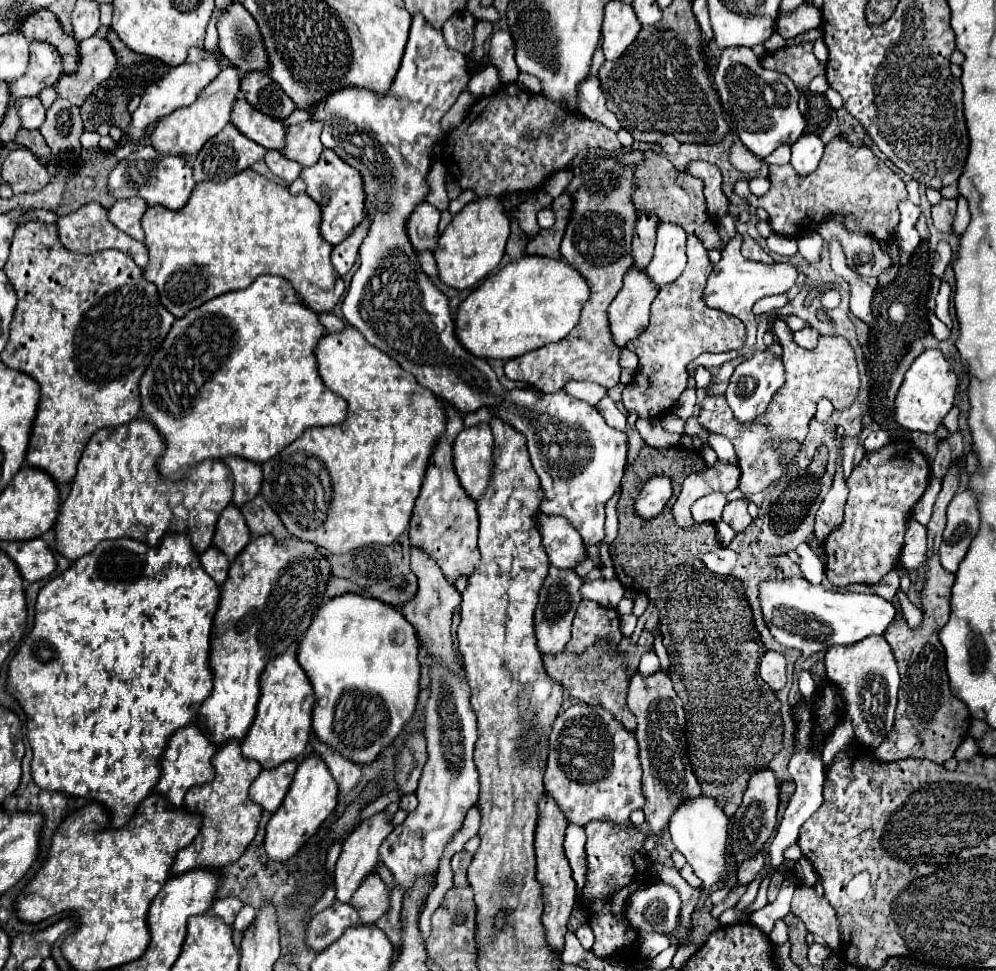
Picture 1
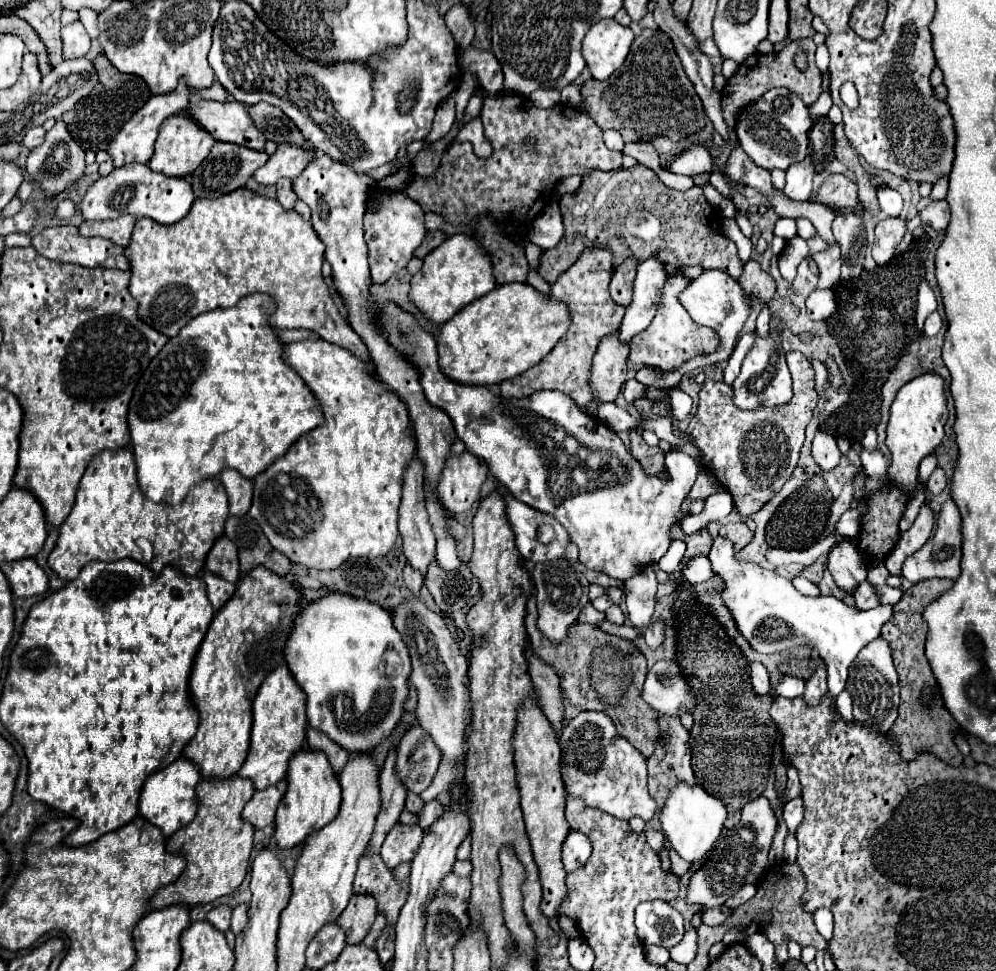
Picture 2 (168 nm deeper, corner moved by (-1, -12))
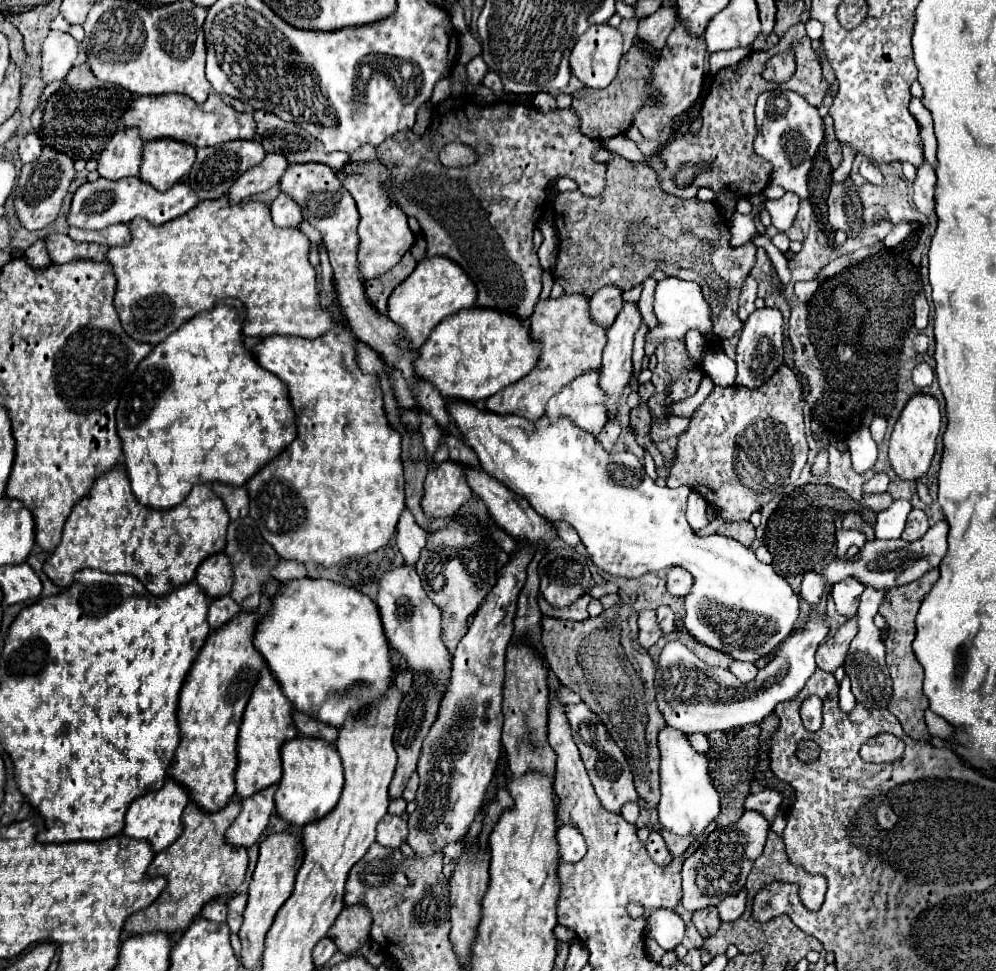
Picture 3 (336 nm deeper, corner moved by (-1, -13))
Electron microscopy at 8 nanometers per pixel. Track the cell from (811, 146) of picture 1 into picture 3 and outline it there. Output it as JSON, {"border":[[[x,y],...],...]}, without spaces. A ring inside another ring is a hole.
{"border":[[[785,192],[779,200],[767,200],[765,210],[771,214],[773,226],[785,232],[799,210],[799,196],[795,192]]]}

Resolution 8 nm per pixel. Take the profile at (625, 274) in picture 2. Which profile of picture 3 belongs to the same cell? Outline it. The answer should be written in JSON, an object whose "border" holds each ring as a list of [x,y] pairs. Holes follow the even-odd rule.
{"border":[[[603,286],[595,296],[591,296],[591,316],[599,320],[599,324],[611,326],[623,306],[621,294],[623,290],[619,290],[619,286]]]}

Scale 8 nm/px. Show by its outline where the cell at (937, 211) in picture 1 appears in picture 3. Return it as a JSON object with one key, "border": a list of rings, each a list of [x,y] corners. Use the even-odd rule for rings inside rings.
{"border":[[[923,164],[923,168],[917,168],[917,178],[913,182],[915,206],[927,218],[935,214],[935,184],[937,184],[937,176],[929,164]]]}

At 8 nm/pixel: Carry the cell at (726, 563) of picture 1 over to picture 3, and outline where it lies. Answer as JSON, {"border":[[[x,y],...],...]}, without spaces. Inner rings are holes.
{"border":[[[675,566],[667,572],[667,590],[673,596],[687,596],[693,586],[693,576],[681,566]]]}

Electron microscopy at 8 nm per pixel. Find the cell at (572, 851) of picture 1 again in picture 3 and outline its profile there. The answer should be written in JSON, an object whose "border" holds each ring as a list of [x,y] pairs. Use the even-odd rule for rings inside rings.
{"border":[[[559,826],[559,830],[557,830],[557,842],[559,842],[561,862],[575,864],[575,862],[579,862],[587,854],[585,838],[573,826]]]}

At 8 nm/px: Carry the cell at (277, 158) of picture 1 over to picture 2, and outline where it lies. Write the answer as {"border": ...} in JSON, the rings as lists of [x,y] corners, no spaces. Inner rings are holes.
{"border":[[[279,179],[277,181],[277,201],[283,205],[285,211],[293,209],[297,203],[297,195],[291,189],[291,181],[289,179]]]}

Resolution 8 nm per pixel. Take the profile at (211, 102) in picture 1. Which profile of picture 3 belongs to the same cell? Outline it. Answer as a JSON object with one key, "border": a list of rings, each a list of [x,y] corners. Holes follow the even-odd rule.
{"border":[[[173,138],[149,140],[143,148],[143,164],[139,176],[163,192],[189,174],[195,162],[195,154],[195,146]]]}

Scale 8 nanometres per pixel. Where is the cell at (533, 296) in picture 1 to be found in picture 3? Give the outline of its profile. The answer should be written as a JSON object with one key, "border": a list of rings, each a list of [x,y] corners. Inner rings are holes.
{"border":[[[473,306],[445,318],[433,328],[427,342],[419,348],[415,368],[421,378],[429,380],[441,392],[441,396],[477,402],[527,376],[537,364],[539,354],[541,342],[531,336],[527,322],[509,312]]]}

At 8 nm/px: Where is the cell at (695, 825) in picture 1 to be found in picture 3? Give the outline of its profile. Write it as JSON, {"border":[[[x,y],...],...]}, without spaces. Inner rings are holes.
{"border":[[[665,726],[663,732],[659,732],[659,750],[661,750],[661,800],[657,806],[659,826],[681,838],[693,836],[693,840],[697,840],[699,836],[705,834],[707,826],[721,812],[719,794],[709,778],[707,758],[705,754],[699,754],[689,746],[687,736],[683,732],[669,726]]]}

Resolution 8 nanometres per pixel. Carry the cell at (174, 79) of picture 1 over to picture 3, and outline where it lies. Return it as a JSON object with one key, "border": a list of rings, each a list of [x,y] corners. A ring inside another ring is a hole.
{"border":[[[123,128],[115,132],[99,156],[99,174],[109,180],[137,176],[143,162],[143,144],[145,140],[137,128]]]}

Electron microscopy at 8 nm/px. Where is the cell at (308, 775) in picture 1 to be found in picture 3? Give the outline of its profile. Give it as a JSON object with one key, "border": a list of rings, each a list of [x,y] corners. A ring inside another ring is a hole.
{"border":[[[295,736],[287,744],[283,744],[281,760],[283,778],[275,792],[277,816],[297,828],[325,818],[337,806],[343,790],[343,768],[337,750],[331,748],[325,740]]]}

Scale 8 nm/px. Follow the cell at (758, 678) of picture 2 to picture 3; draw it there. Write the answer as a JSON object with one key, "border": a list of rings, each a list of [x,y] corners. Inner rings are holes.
{"border":[[[733,662],[729,668],[743,684],[749,684],[757,676],[757,666],[753,662]]]}

